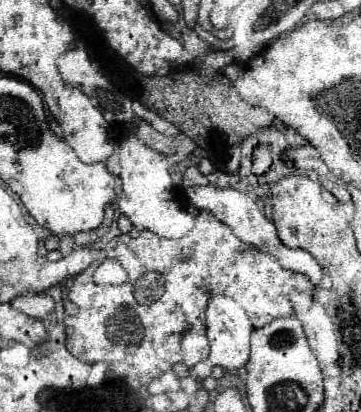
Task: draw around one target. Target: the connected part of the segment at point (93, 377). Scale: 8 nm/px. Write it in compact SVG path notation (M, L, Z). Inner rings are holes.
M70 354L70 358L72 360L78 360L80 364L88 364L90 371L86 380L86 386L98 386L98 384L102 384L107 379L108 366L104 362L84 362L84 360L80 360L80 358L76 358L72 354Z

